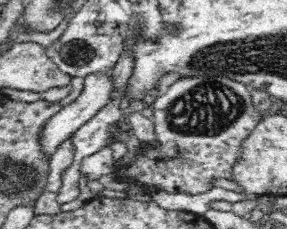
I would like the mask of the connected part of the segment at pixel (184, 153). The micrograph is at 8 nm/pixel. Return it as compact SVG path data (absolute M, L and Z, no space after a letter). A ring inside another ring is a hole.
M218 76L180 78L176 84L169 86L166 94L157 96L150 108L153 109L156 144L152 146L145 142L140 143L137 154L127 152L123 157L123 165L115 167L115 172L117 177L127 184L138 183L149 190L171 194L204 193L213 188L214 178L233 181L233 166L240 158L244 139L263 118L260 118L260 113L254 109L250 90L242 82Z

